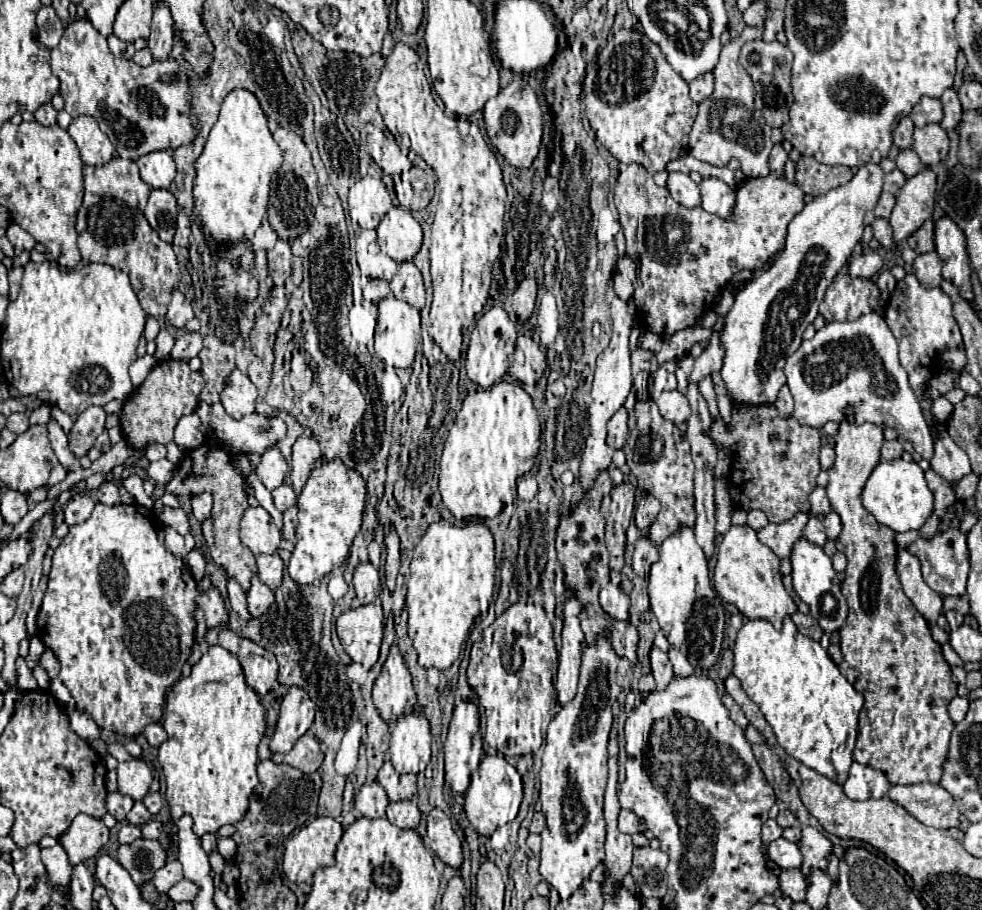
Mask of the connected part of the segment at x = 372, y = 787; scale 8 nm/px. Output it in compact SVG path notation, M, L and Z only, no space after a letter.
M377 781L365 783L355 793L355 809L363 817L385 817L387 803L389 803L387 793L385 793L385 789Z

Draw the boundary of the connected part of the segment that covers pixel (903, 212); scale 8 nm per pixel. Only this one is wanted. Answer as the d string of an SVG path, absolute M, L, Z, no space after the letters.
M931 169L919 171L915 177L909 177L897 195L897 203L891 213L891 227L895 241L905 241L919 225L933 215L937 195L937 173Z

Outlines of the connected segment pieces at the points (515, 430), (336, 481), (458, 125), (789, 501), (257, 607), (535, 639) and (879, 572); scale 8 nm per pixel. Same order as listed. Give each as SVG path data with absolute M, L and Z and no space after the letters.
M495 383L489 389L473 391L465 397L461 411L457 413L455 425L449 431L445 449L441 455L441 473L439 473L439 491L445 507L457 517L495 517L503 507L509 493L515 493L517 477L525 475L533 465L541 445L541 421L533 399L519 383Z
M321 461L311 473L299 499L299 525L297 541L287 565L289 577L299 585L309 585L333 569L337 569L349 555L353 537L357 535L365 507L365 483L347 469L341 461Z
M397 43L393 47L393 53L387 57L387 63L381 71L381 77L375 87L377 99L379 99L379 111L383 115L383 121L387 129L397 137L397 133L405 133L411 137L411 149L425 159L429 167L433 167L437 175L437 185L441 189L441 199L435 211L433 219L433 235L431 235L430 274L433 277L433 303L431 303L429 314L428 333L433 337L433 341L443 349L443 353L459 363L462 353L462 331L465 327L475 323L475 316L485 305L487 295L489 295L489 285L491 285L491 267L495 259L501 253L501 243L503 243L504 214L505 214L505 185L503 185L503 175L501 167L497 163L495 153L487 147L487 143L481 134L478 126L470 123L468 117L455 115L446 110L446 114L454 119L449 119L435 103L431 95L431 87L425 79L423 65L417 57L417 53L403 45Z
M733 405L733 427L731 431L725 429L723 421L713 421L711 425L711 437L719 441L723 447L735 449L735 459L733 459L733 473L729 477L729 489L731 489L731 499L735 505L741 509L761 509L771 523L785 523L789 521L795 513L803 511L809 513L809 495L817 487L815 479L819 475L819 429L813 429L809 425L799 425L793 417L783 421L777 415L775 407L751 407L743 409L739 405Z
M259 577L251 579L251 587L247 591L247 609L253 617L261 617L273 601L273 591L259 581Z
M513 603L503 615L483 631L481 641L471 647L471 661L467 667L467 681L479 695L485 707L485 741L507 757L535 753L543 745L545 721L551 719L551 705L555 703L553 675L557 673L557 649L553 641L553 627L543 607L533 603Z
M847 407L843 413L845 419L843 423L839 423L839 429L833 437L837 457L835 465L827 471L829 473L827 497L831 501L831 509L841 517L843 531L839 535L839 541L847 555L847 571L845 581L841 583L841 591L847 599L849 615L845 627L841 627L839 631L841 633L839 645L843 651L843 663L839 665L839 671L865 697L865 705L859 713L859 735L853 759L857 763L881 769L883 773L887 773L887 779L893 785L937 783L941 777L941 765L947 759L949 737L955 727L955 723L947 713L947 705L957 695L957 683L951 681L951 667L943 659L939 643L931 639L927 621L901 589L899 577L895 573L895 555L897 555L897 547L893 541L895 531L877 523L875 517L871 517L871 513L867 513L865 507L861 505L863 485L869 479L875 465L879 463L879 449L883 445L883 427L875 423L857 425L851 407Z

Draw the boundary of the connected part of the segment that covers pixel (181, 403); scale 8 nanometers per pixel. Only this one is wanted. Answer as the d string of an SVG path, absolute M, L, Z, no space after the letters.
M171 357L157 361L141 387L133 389L121 409L121 431L123 439L133 449L145 449L147 445L161 443L167 445L173 441L173 429L183 415L191 415L199 405L199 395L205 387L201 371L191 371L187 361L175 361Z

